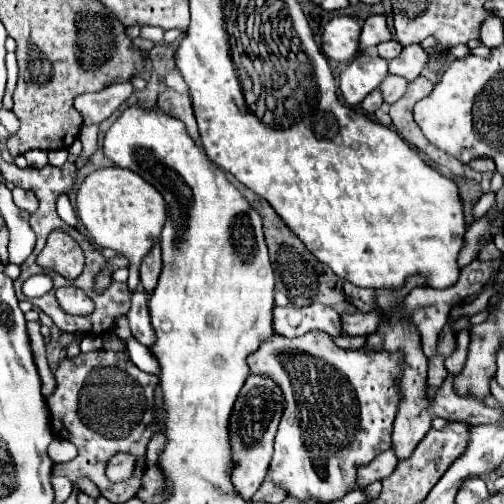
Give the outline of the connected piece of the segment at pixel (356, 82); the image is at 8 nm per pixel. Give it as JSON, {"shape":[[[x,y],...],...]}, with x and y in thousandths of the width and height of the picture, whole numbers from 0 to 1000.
{"shape":[[[712,107],[681,143],[677,143],[677,187],[692,210],[708,210],[720,194],[752,175],[768,151],[768,119],[752,111]]]}

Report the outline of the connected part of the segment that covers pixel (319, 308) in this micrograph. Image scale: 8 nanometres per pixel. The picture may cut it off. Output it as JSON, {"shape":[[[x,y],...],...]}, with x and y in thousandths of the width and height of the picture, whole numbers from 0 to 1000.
{"shape":[[[617,603],[617,607],[542,607],[542,655],[546,663],[585,671],[613,655],[641,655],[653,667],[677,667],[677,639],[673,623],[645,607],[645,603]]]}

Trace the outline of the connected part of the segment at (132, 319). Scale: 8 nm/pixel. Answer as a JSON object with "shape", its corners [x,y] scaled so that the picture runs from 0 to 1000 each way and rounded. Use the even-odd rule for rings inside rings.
{"shape":[[[276,571],[260,587],[260,615],[250,623],[256,631],[256,647],[264,659],[264,671],[300,690],[308,683],[308,659],[296,635],[296,615],[292,615],[292,583]]]}

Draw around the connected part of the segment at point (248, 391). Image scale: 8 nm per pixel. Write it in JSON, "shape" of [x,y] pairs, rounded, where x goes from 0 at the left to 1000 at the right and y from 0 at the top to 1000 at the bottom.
{"shape":[[[494,746],[466,794],[462,817],[454,825],[454,873],[458,873],[458,956],[462,972],[482,988],[498,992],[518,956],[526,952],[534,913],[542,905],[542,869],[550,857],[550,841],[562,817],[562,786],[558,770],[542,762],[542,754],[526,746]]]}

